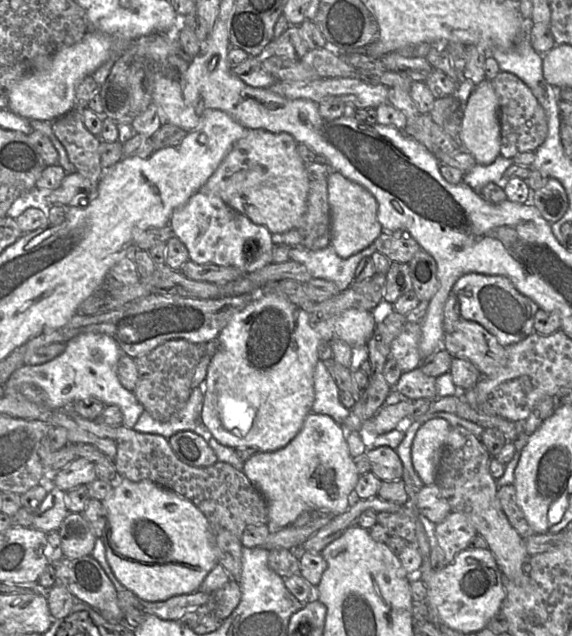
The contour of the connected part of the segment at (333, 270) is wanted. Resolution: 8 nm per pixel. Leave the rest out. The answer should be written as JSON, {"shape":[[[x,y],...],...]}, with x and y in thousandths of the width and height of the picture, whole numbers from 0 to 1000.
{"shape":[[[519,360],[476,371],[479,384],[493,382],[503,388],[507,409],[530,415],[545,437],[582,443],[594,459],[607,456],[619,445],[622,423],[631,409],[649,404],[659,393],[652,382],[614,404],[598,407],[579,384],[552,395],[538,392]]]}

